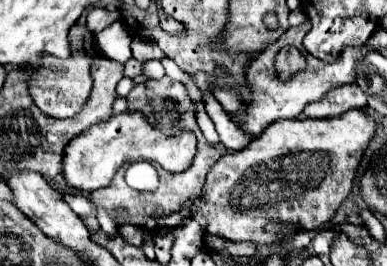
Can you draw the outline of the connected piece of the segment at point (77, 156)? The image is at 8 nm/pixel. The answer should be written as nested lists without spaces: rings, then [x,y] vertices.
[[[123,111],[107,121],[95,123],[91,129],[71,139],[63,157],[63,175],[71,189],[95,191],[109,185],[115,171],[127,161],[145,159],[151,163],[161,163],[161,167],[165,167],[167,171],[179,173],[181,169],[187,169],[187,163],[191,163],[191,157],[195,155],[195,145],[197,139],[191,131],[181,131],[173,137],[167,137],[145,113]]]

